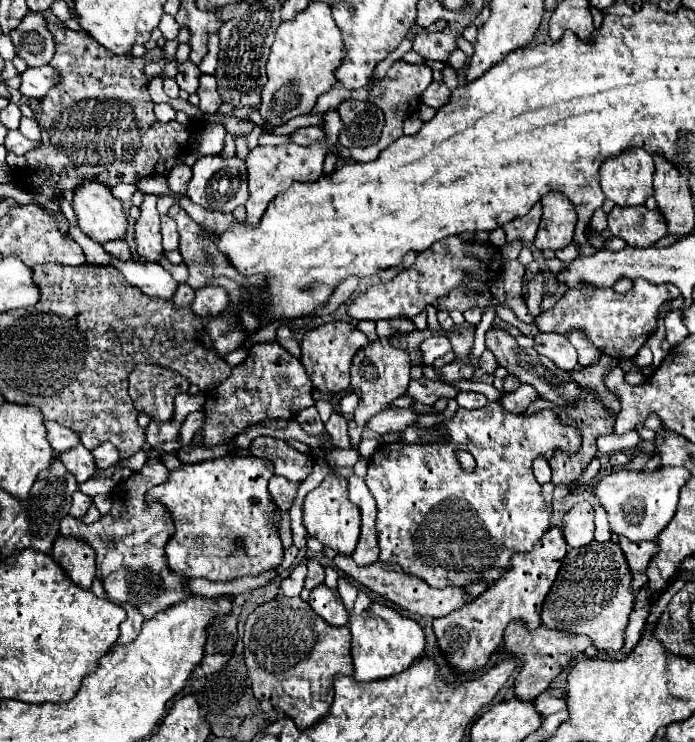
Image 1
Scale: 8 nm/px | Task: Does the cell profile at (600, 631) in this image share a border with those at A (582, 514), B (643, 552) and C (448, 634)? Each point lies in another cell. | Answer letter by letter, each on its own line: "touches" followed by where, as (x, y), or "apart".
A: touches (580, 547)
B: touches (628, 568)
C: touches (550, 587)

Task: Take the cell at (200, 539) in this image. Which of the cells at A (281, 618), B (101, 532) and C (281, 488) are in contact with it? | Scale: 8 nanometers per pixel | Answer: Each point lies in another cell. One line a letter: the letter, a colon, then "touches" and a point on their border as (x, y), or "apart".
A: apart
B: touches (172, 523)
C: touches (273, 503)

